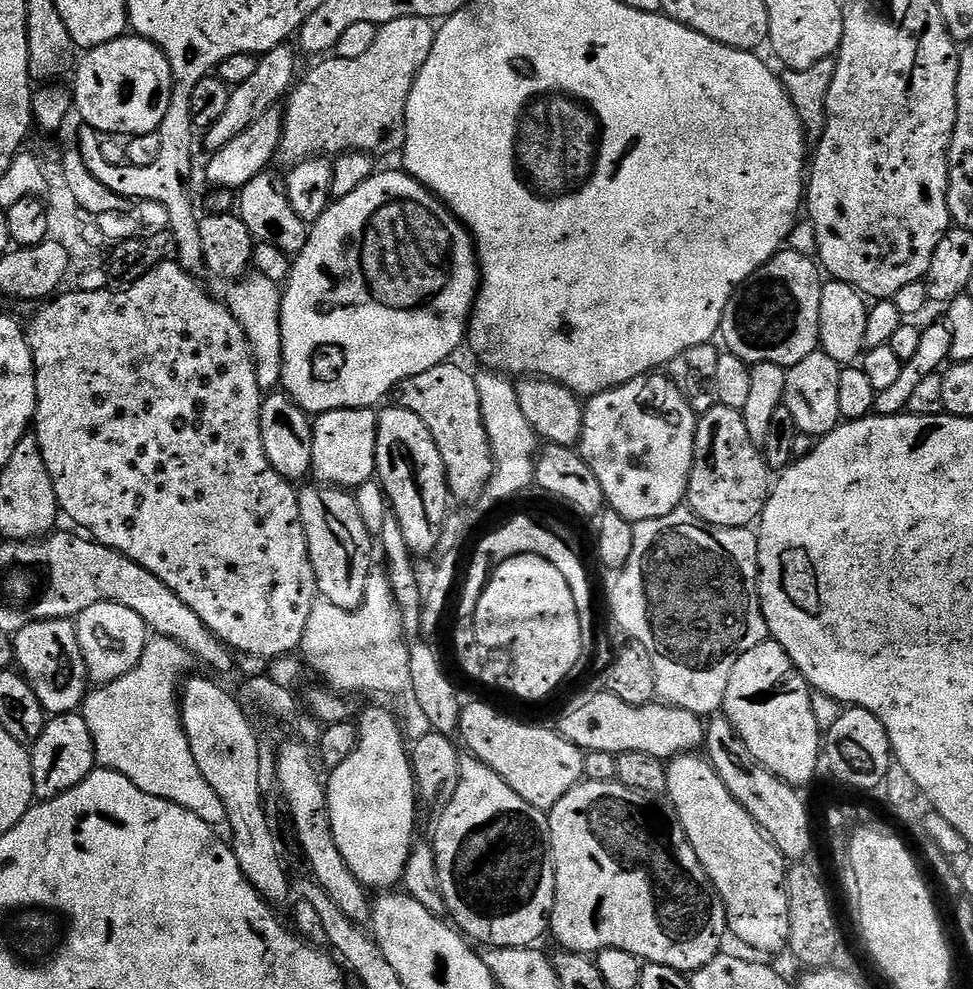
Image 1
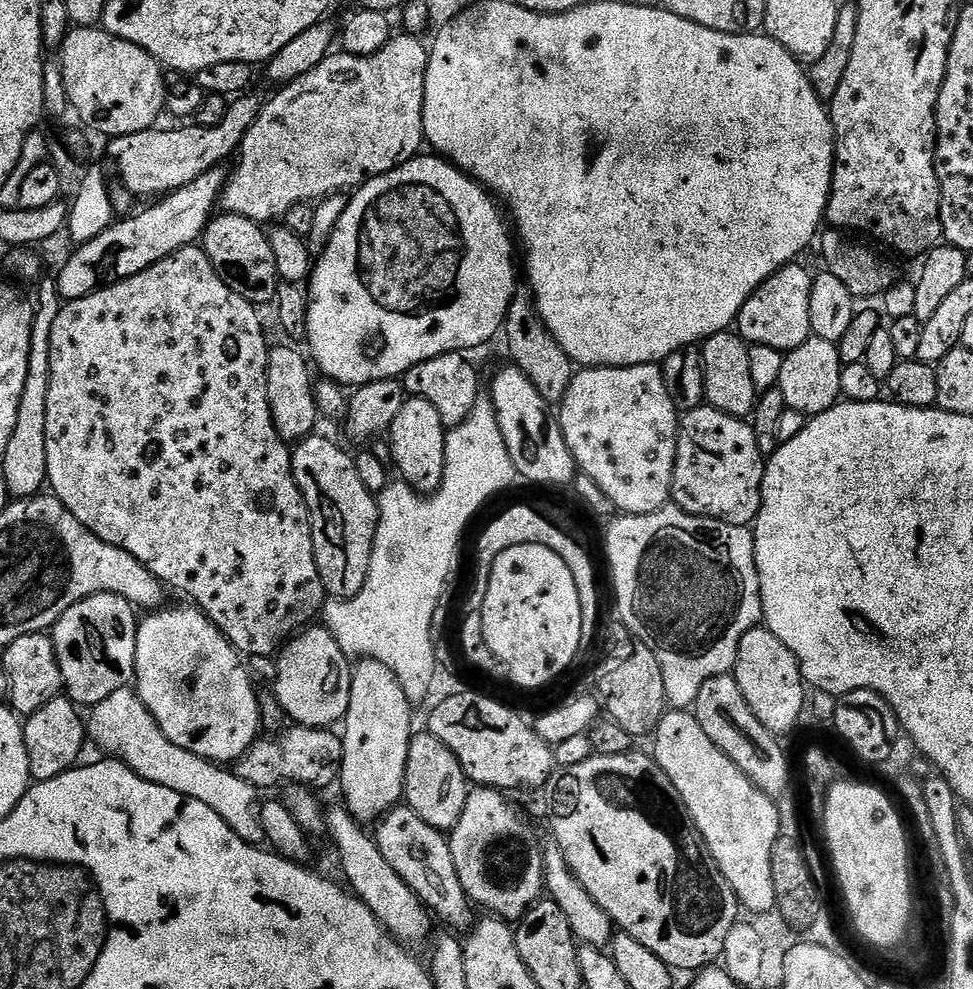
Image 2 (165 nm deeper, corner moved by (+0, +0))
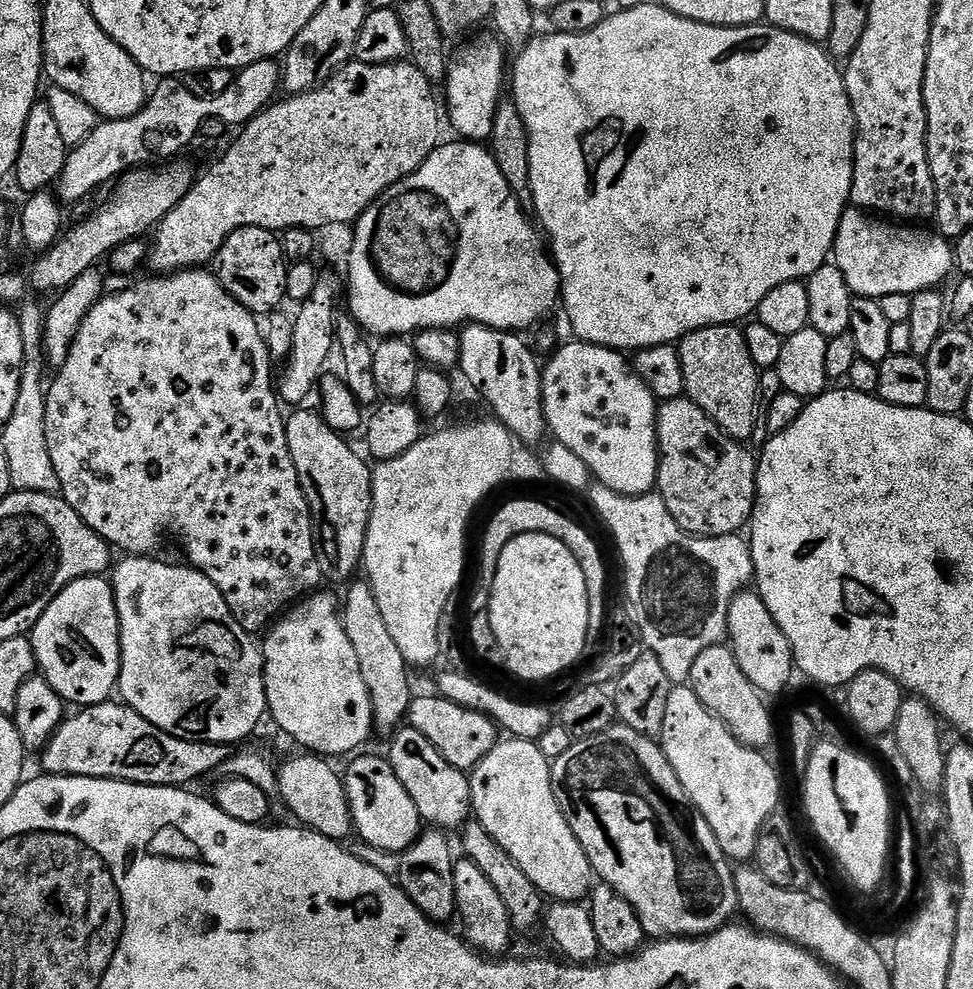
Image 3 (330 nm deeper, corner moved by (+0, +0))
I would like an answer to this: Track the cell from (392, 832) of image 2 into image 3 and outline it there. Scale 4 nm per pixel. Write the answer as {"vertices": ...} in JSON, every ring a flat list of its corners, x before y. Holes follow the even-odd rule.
{"vertices":[[383,755,359,756,352,758,357,760,349,759,348,769,342,772,355,835,360,835,368,848,397,854,405,852,422,831,418,810]]}

